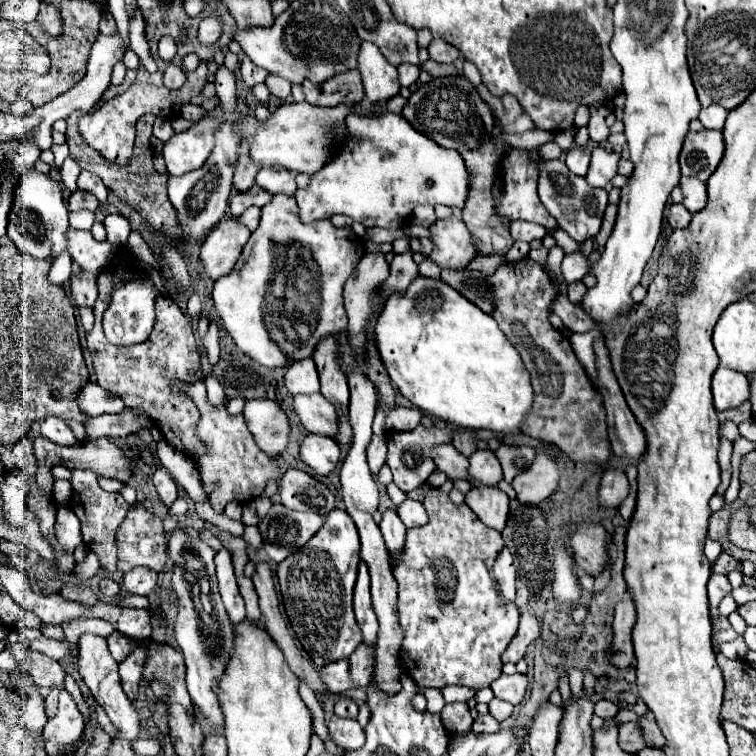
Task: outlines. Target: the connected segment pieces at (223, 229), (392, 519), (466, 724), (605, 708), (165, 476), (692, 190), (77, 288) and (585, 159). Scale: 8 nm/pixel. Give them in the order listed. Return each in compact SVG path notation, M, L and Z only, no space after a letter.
M223 218L207 236L207 240L201 246L201 266L203 272L217 280L219 276L225 276L231 272L233 264L237 262L243 246L247 244L251 232L247 226L243 226L237 218Z
M387 510L383 512L383 520L381 520L381 532L391 556L391 564L397 564L403 556L403 546L405 546L405 524L401 524L399 516L395 510Z
M447 704L447 708L441 712L443 724L451 734L465 734L471 730L473 718L469 714L467 704Z
M597 700L595 702L595 714L601 716L601 718L613 718L617 714L617 710L619 708L609 700Z
M163 468L156 470L153 475L153 483L155 488L157 488L157 494L159 494L161 502L165 504L165 508L171 508L173 502L177 500L177 484L171 478L171 474L163 470Z
M681 176L681 190L683 190L683 204L685 208L695 214L697 210L701 210L707 204L707 188L703 182Z
M77 270L71 276L71 294L77 306L93 306L97 300L97 276L87 270Z
M575 146L571 150L567 150L567 156L565 156L565 162L569 166L569 170L577 176L585 176L587 174L587 168L589 168L589 158L591 158L591 150L589 148L581 148L581 146Z

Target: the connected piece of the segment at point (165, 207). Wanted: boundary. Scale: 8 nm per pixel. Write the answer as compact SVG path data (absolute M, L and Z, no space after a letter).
M75 112L73 116L67 118L67 146L69 146L69 156L83 168L89 172L95 172L101 176L103 184L115 194L119 196L123 202L127 202L131 208L135 208L145 222L149 222L157 232L161 232L163 236L169 236L175 242L181 242L181 228L177 222L177 212L173 208L173 204L167 198L167 176L161 176L155 168L153 168L153 152L149 152L149 138L151 138L151 128L139 128L137 130L137 138L135 138L135 148L133 148L133 158L129 160L127 166L119 166L119 164L111 164L107 162L97 150L93 150L85 138L79 134L77 128L79 122L79 114Z

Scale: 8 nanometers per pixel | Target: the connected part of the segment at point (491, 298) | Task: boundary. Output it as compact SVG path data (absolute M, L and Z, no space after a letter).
M523 258L519 262L503 264L493 276L483 276L477 270L441 270L441 280L497 320L505 338L517 348L527 372L531 374L535 402L521 424L521 432L555 444L573 462L603 464L609 458L611 448L601 394L587 378L571 344L565 344L563 334L549 324L551 302L557 298L557 286L551 282L547 270L531 258Z

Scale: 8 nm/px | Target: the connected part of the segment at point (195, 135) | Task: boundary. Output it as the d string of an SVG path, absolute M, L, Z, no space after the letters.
M209 116L193 124L189 130L173 134L163 144L163 158L171 176L187 174L195 168L201 168L201 164L205 164L215 144L213 128L217 124L219 122Z

